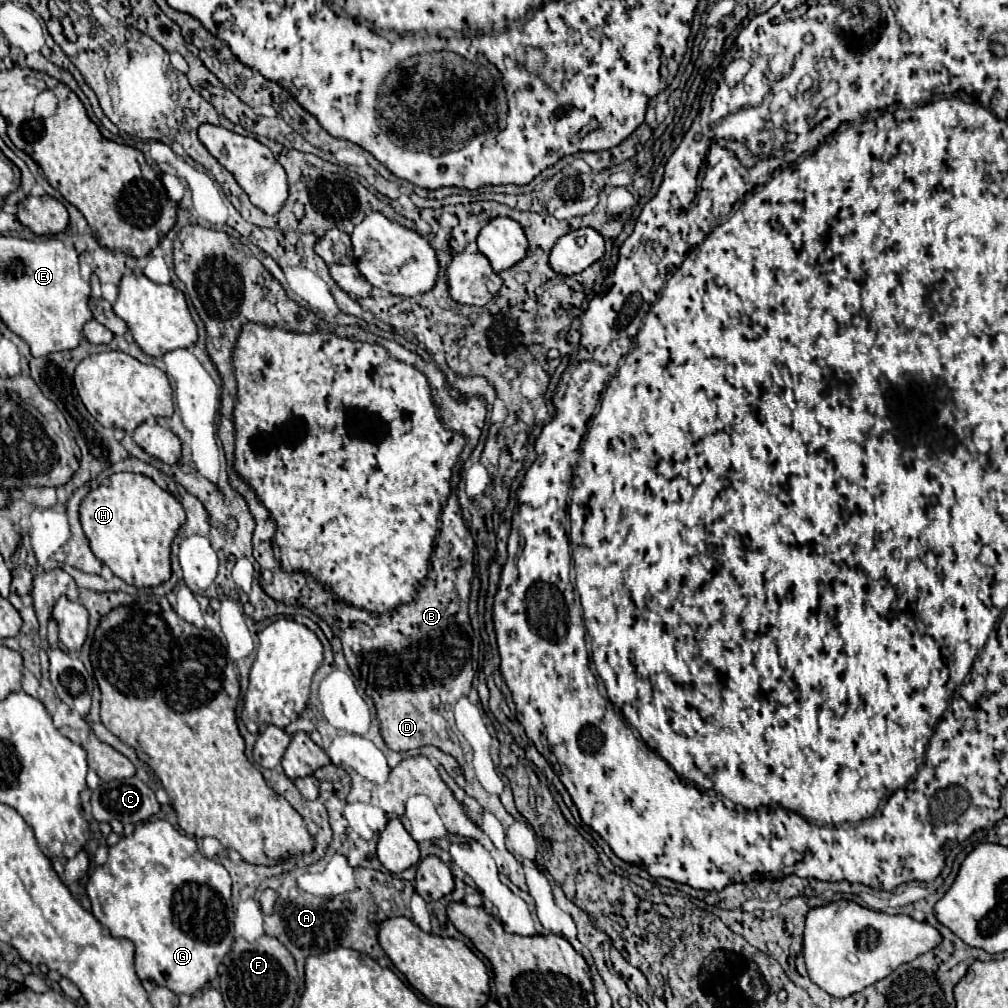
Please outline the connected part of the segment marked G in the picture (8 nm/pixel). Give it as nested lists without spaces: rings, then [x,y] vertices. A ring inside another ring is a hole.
[[[154,819],[154,821],[140,823],[140,825],[136,825],[136,829],[134,829],[132,835],[122,837],[114,847],[110,847],[110,851],[108,851],[108,861],[106,861],[104,865],[96,867],[94,873],[90,875],[90,881],[88,881],[88,885],[86,885],[86,893],[88,893],[90,901],[92,901],[92,913],[94,913],[94,917],[96,917],[106,929],[110,929],[110,933],[112,933],[114,937],[126,937],[126,939],[130,939],[130,941],[134,943],[134,947],[136,947],[136,959],[134,959],[136,975],[138,975],[142,981],[148,979],[148,981],[152,981],[152,983],[156,983],[156,985],[168,987],[168,989],[176,991],[176,995],[182,995],[182,993],[194,995],[200,987],[204,987],[208,981],[212,981],[212,979],[216,977],[216,973],[218,973],[218,965],[222,963],[224,955],[230,951],[230,947],[232,947],[232,943],[234,943],[234,905],[232,905],[232,899],[230,899],[230,875],[228,875],[228,871],[226,871],[220,863],[216,863],[216,861],[212,861],[212,859],[208,859],[208,857],[204,857],[204,855],[198,851],[196,841],[194,841],[192,837],[188,837],[188,835],[176,831],[168,821]]]

